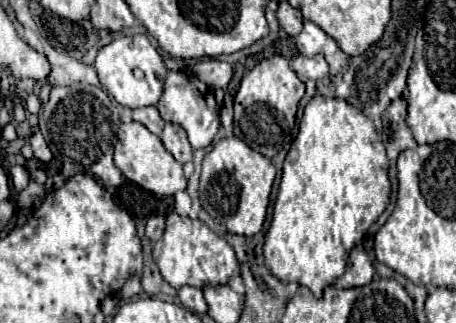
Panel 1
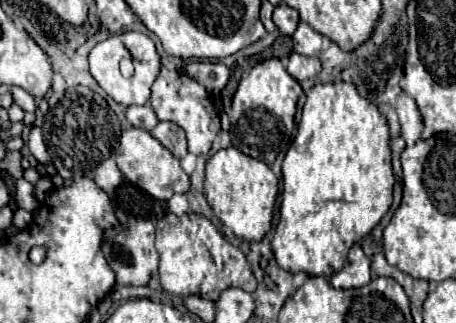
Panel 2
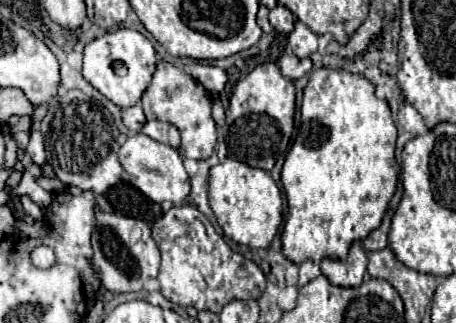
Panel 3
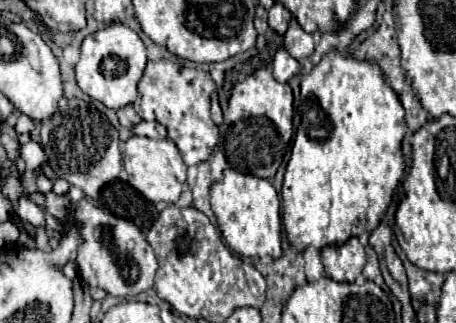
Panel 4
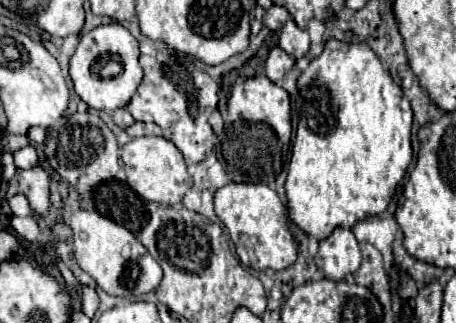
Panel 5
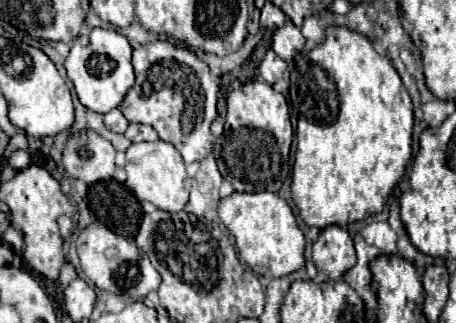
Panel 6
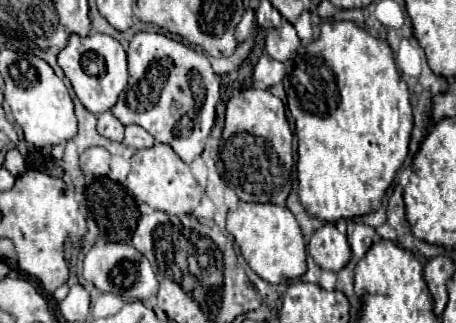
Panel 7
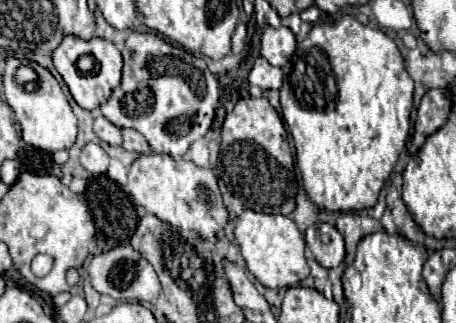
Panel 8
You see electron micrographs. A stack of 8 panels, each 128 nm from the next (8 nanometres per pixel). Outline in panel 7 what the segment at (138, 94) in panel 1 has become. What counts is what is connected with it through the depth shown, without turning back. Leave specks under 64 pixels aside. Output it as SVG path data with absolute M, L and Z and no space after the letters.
M72 34L68 44L58 54L58 64L64 70L66 78L72 82L72 88L78 100L84 104L86 110L98 114L106 112L116 104L118 94L124 90L128 82L126 74L126 52L118 40L106 34L90 34L86 38Z

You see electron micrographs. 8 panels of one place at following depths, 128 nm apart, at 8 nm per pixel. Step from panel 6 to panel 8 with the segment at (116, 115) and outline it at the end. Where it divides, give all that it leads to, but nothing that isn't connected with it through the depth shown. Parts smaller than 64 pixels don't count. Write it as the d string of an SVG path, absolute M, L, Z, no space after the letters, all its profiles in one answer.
M102 114L94 120L94 134L100 140L112 144L112 146L120 146L122 144L122 132L120 132L120 128L116 128L112 122L108 122Z

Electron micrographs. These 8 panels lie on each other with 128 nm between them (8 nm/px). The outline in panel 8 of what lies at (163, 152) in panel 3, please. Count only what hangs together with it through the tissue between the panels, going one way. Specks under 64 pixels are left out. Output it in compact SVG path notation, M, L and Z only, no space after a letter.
M140 154L128 170L128 192L148 214L154 214L172 226L194 230L208 242L218 242L220 232L228 224L228 210L222 202L214 174L210 176L206 168L200 168L190 160L174 160L168 154Z

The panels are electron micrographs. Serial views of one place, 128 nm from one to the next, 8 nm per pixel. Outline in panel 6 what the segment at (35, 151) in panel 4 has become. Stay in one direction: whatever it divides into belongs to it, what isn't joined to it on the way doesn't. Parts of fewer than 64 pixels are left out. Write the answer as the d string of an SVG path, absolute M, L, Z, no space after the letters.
M16 150L12 152L12 156L8 158L8 164L14 168L14 170L22 170L26 166L30 166L30 156L26 150Z

